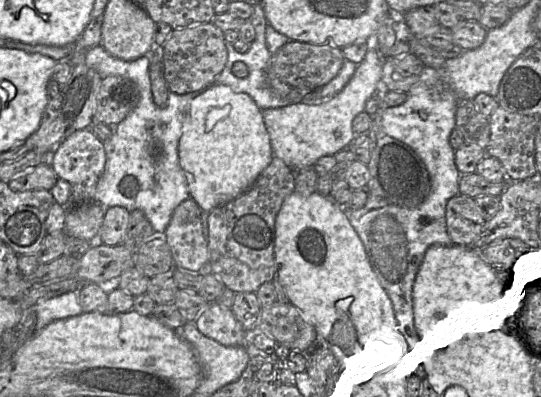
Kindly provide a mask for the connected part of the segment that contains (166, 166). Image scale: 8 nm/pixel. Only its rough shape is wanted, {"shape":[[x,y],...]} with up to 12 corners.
{"shape":[[97,45],[85,64],[127,78],[135,108],[102,141],[94,201],[164,232],[190,198],[178,143],[191,101],[154,104],[149,55]]}

